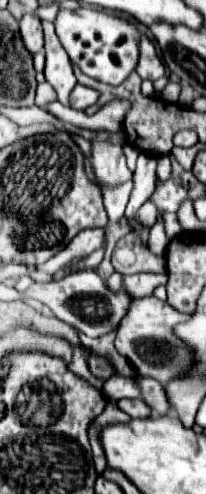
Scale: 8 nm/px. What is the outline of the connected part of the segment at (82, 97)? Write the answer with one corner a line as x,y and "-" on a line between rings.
76,85
72,95
70,95
70,107
84,111
86,107
94,105
98,101
98,97
100,97
100,93
96,89
90,89
90,87
84,87
84,85

